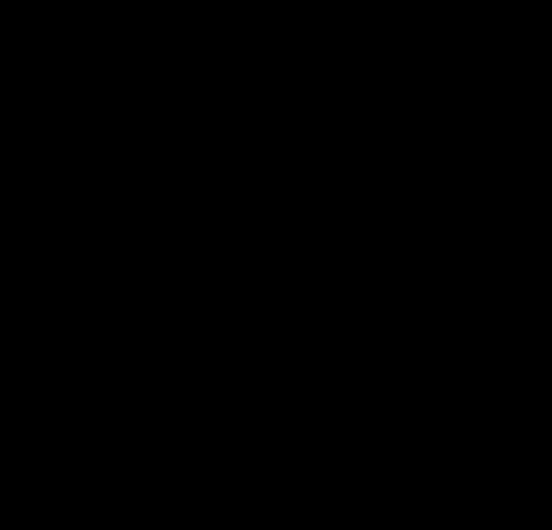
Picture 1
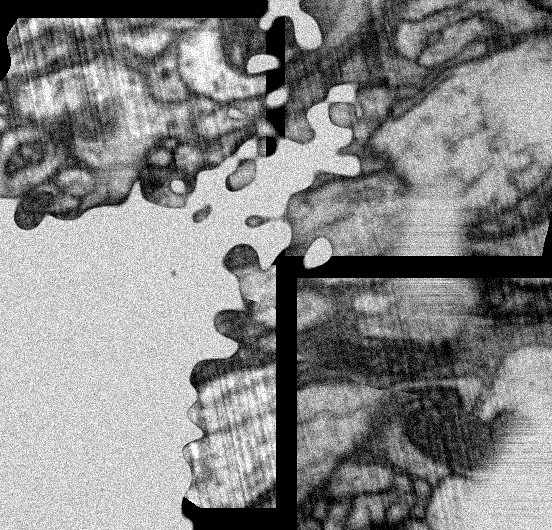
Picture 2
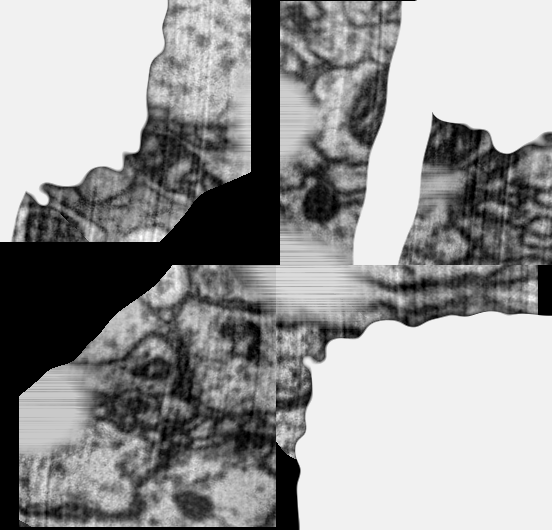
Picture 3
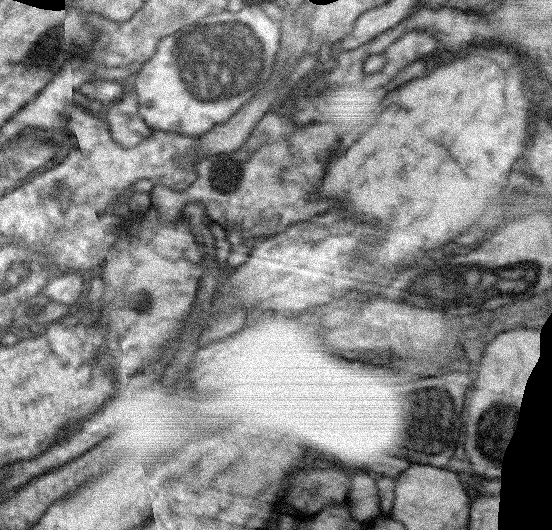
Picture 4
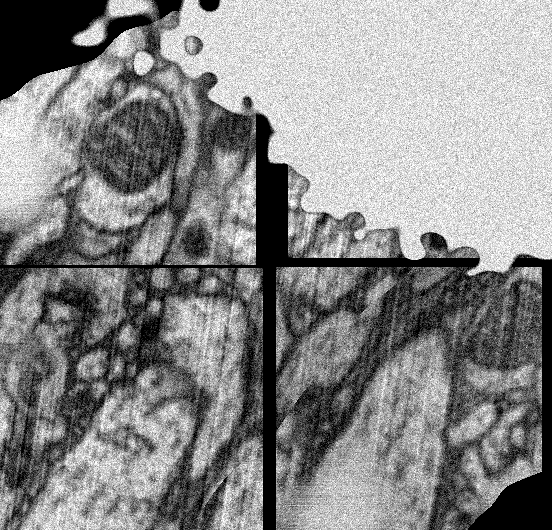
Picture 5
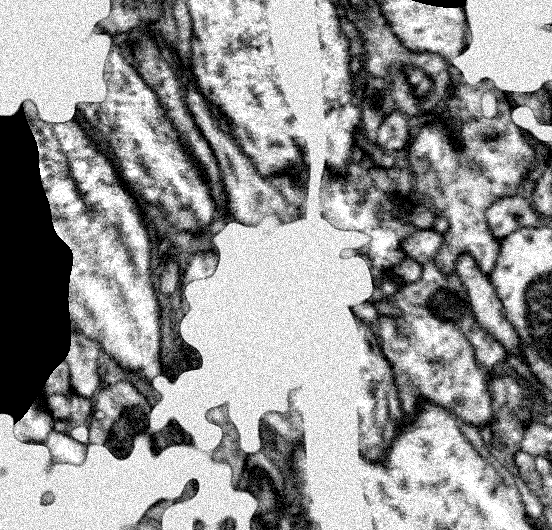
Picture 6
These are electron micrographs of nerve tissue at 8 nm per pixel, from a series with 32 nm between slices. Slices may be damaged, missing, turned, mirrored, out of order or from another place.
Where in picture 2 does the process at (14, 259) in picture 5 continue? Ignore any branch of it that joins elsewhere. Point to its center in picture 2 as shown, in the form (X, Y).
(149, 43)

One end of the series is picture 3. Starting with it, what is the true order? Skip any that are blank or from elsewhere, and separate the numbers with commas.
3, 4, 6, 2, 5

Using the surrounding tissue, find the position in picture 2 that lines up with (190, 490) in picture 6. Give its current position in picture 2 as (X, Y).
(448, 360)

